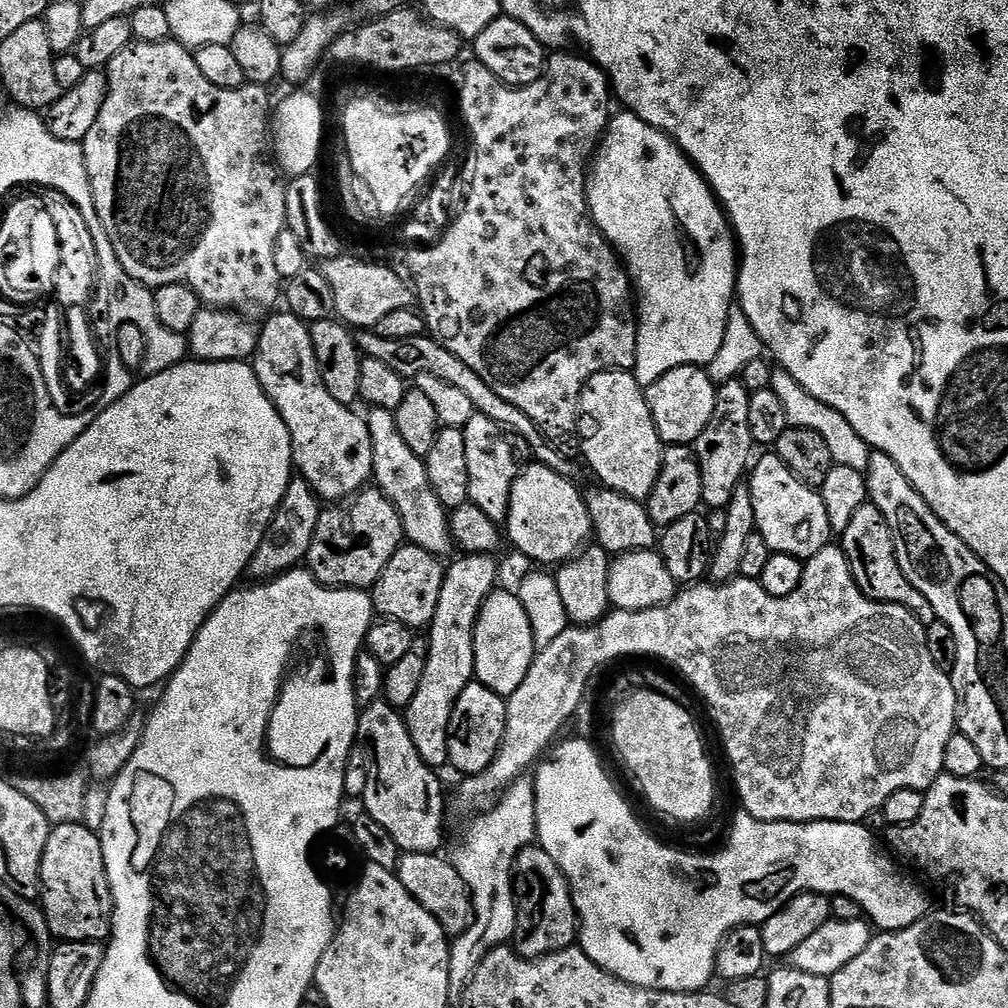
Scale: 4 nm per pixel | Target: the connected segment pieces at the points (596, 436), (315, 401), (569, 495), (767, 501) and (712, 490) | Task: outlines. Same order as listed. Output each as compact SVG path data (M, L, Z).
M609 370L594 374L580 395L580 410L592 419L582 440L583 463L592 467L599 483L623 496L644 502L658 482L664 461L662 441L654 426L650 406L644 397L644 388L628 370Z
M280 310L265 322L258 332L258 346L254 357L256 377L270 402L280 411L286 430L292 439L292 462L295 471L311 484L316 495L324 502L344 502L356 495L373 479L374 450L368 429L368 421L363 415L352 412L349 405L337 402L326 390L322 382L320 363L314 350L311 327L290 311Z
M529 463L521 471L510 492L506 536L536 566L559 566L573 559L589 543L592 519L587 499L573 481L544 464Z
M768 454L759 460L760 457L750 472L756 531L766 538L766 546L773 553L790 554L806 562L818 554L818 550L829 547L830 522L826 518L826 506L819 491L794 478L782 458Z
M740 378L717 387L714 414L694 445L702 474L702 504L705 509L727 509L736 491L745 483L746 473L754 460L754 441L750 434L751 397L752 393Z

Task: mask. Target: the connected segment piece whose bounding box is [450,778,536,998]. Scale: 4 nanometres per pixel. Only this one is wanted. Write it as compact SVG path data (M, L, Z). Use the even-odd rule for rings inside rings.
M521 778L505 790L491 808L481 811L476 821L468 828L468 833L460 840L456 853L450 856L456 865L462 882L466 882L468 895L472 897L472 922L461 936L455 937L450 944L450 990L452 996L463 997L464 987L472 981L486 954L493 948L507 945L516 934L516 898L512 894L512 865L523 848L536 840L536 786L531 779Z

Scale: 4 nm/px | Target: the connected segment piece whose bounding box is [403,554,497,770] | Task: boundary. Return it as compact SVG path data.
M495 555L459 557L444 570L442 582L442 595L438 598L438 610L434 610L434 618L426 629L428 642L428 657L426 658L426 670L422 674L422 683L418 685L418 694L414 694L414 702L403 713L404 721L408 724L410 738L414 738L414 750L422 754L422 762L433 770L440 770L448 764L448 727L450 718L454 714L454 706L466 690L468 684L473 683L476 674L476 659L474 658L474 634L476 633L476 620L480 617L480 611L484 600L497 587L496 584L496 559Z

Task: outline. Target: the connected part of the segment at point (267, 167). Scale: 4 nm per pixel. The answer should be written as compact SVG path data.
M172 38L163 40L162 42L142 42L141 40L136 40L129 44L126 50L122 50L122 54L117 54L117 56L110 61L106 69L106 75L108 77L106 102L102 106L102 114L98 114L98 122L94 126L94 130L90 130L90 134L86 134L86 138L82 142L82 147L84 149L84 161L88 167L88 180L92 183L94 206L98 210L98 218L102 218L102 226L106 226L106 234L114 246L114 254L118 258L120 265L126 270L126 274L130 274L130 278L134 278L138 283L153 290L166 286L167 284L189 284L205 305L214 308L245 310L244 308L273 307L272 309L275 309L277 307L277 305L275 306L276 299L279 301L282 296L282 281L277 268L274 267L274 242L278 242L278 234L282 234L286 230L286 196L288 185L274 159L274 153L270 147L270 117L274 111L274 100L268 97L269 89L263 84L250 84L247 82L245 82L241 88L214 86L214 82L209 82L202 74L202 70L198 70L198 62L196 61L195 55L193 55L187 47L177 43L176 40Z

